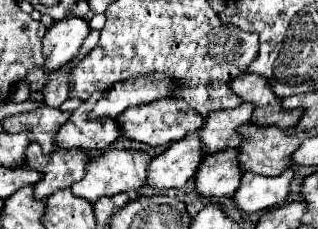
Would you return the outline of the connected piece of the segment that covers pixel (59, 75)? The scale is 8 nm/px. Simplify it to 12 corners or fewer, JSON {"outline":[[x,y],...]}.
{"outline":[[77,61],[47,73],[45,105],[61,107],[69,97],[69,75]]}

